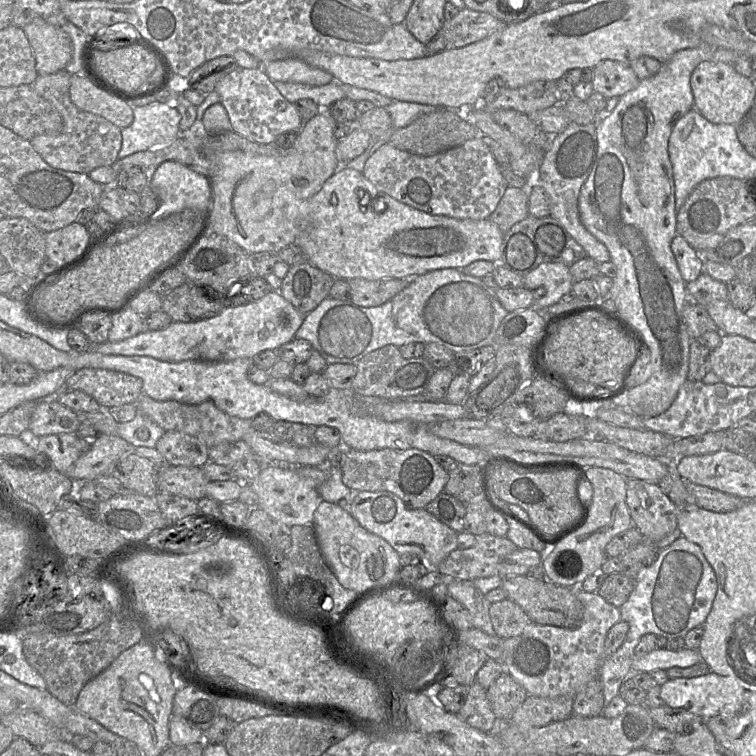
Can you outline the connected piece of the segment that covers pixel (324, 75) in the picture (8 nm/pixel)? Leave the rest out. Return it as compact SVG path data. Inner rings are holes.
M295 58L262 63L262 69L271 81L301 83L310 86L327 85L334 81L329 72Z

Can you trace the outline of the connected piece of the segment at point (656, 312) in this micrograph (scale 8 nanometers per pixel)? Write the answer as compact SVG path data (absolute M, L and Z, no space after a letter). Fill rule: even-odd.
M703 44L696 48L679 50L663 64L657 74L640 80L637 87L619 97L617 106L608 116L595 122L597 150L589 175L579 193L579 218L584 227L607 247L616 267L613 286L605 296L600 296L597 305L605 300L613 301L616 307L614 312L643 337L652 355L652 374L644 383L629 388L625 396L629 411L641 418L662 414L675 400L679 388L687 380L692 340L683 317L683 311L691 300L687 283L671 249L671 242L677 235L677 222L675 184L668 153L669 138L677 121L694 108L690 80L697 65L703 61L733 65L743 59L752 60L742 52L711 48Z

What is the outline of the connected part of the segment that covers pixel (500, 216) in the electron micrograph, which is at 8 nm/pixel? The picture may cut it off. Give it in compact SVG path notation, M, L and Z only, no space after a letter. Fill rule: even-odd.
M507 186L489 219L494 222L503 233L506 233L514 224L523 220L528 215L527 189Z

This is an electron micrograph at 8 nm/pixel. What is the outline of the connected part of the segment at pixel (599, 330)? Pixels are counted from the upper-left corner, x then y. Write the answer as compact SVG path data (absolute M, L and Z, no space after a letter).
M587 311L562 321L538 355L542 373L562 382L580 398L616 390L637 357L633 340L597 311Z

